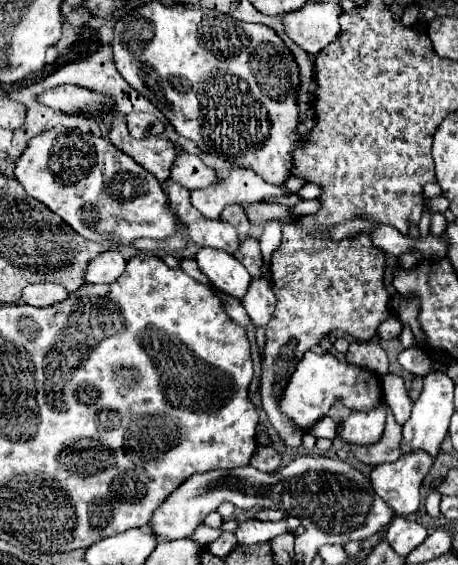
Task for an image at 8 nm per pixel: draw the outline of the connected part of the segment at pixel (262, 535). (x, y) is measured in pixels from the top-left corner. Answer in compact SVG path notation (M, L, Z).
M288 516L278 522L261 522L261 520L245 520L239 524L235 536L239 544L261 544L269 542L273 536L292 532L301 525L301 520L295 516Z

